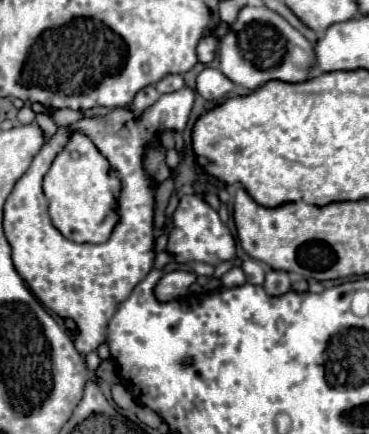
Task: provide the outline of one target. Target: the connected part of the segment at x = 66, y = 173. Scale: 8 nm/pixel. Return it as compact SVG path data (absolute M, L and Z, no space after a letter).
M79 132L71 136L43 180L43 192L49 200L49 216L55 228L73 242L89 244L101 244L111 236L111 230L117 224L119 188L121 184L117 178L113 180L107 160L91 140Z

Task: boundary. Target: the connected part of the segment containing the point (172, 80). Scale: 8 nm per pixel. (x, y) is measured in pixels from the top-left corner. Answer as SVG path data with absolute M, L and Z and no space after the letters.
M167 74L165 78L161 78L161 80L155 84L155 88L157 88L161 94L167 94L167 92L179 90L183 84L185 84L185 82L183 82L183 76L181 76L181 74Z

